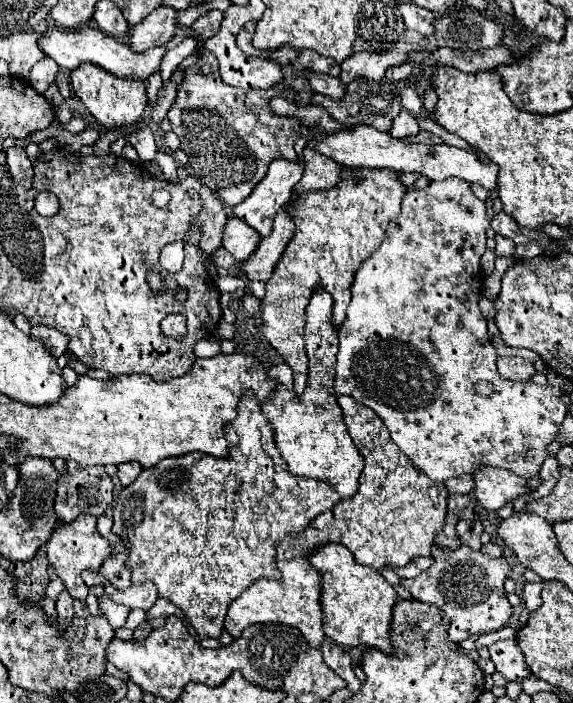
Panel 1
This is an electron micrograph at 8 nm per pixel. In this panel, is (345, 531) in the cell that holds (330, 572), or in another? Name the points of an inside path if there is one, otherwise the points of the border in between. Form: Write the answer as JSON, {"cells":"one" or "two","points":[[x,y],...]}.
{"cells":"two","points":[[307,558],[308,554],[314,553],[321,545],[338,543],[344,545],[353,553],[355,561],[359,565],[380,570]]}

